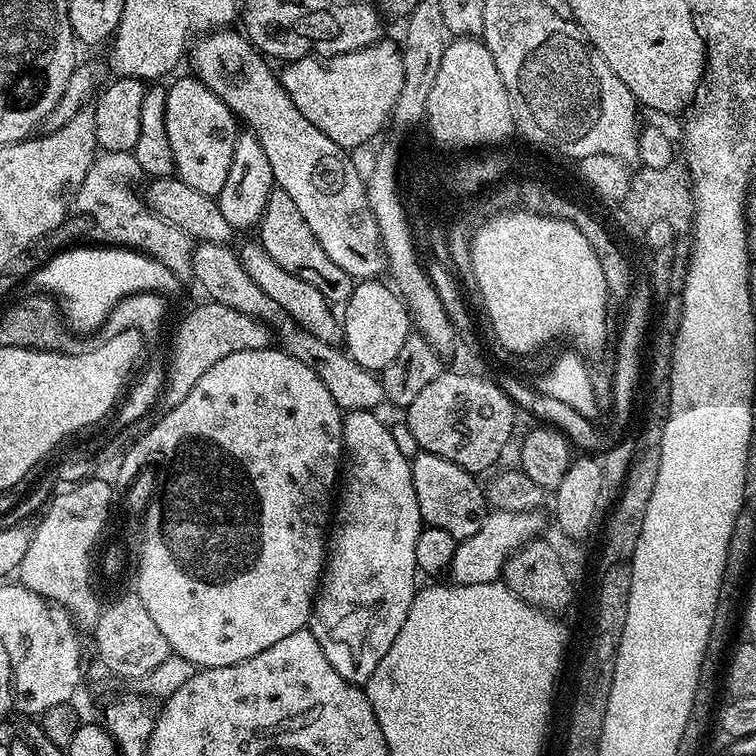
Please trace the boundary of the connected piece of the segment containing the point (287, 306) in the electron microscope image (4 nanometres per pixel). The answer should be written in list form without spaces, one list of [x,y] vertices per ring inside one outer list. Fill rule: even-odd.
[[[252,238],[252,240],[246,241],[241,248],[238,248],[238,255],[240,265],[242,265],[246,274],[254,280],[258,290],[262,290],[262,294],[274,298],[274,302],[278,302],[278,306],[283,312],[288,313],[299,327],[305,328],[313,336],[321,338],[331,337],[330,334],[335,328],[337,331],[337,317],[336,320],[332,317],[332,308],[328,305],[327,298],[316,289],[319,287],[303,275],[274,262],[274,258],[270,258],[270,254],[266,254],[266,250],[260,245],[259,239]]]

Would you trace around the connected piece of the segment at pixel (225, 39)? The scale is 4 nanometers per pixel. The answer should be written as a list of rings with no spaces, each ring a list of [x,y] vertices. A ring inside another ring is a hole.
[[[217,30],[199,37],[190,48],[191,71],[220,98],[233,116],[248,123],[245,125],[256,135],[262,150],[266,152],[266,162],[270,162],[275,187],[290,194],[294,206],[298,206],[298,214],[306,218],[306,226],[310,226],[314,238],[318,238],[322,250],[328,255],[328,264],[341,268],[348,276],[356,276],[357,281],[379,277],[385,271],[386,261],[384,249],[380,246],[380,231],[368,206],[368,195],[364,193],[363,175],[358,168],[356,172],[355,166],[348,161],[349,153],[345,149],[330,142],[326,134],[322,134],[313,124],[306,122],[306,118],[302,118],[298,106],[290,102],[281,79],[277,73],[276,76],[272,73],[273,65],[266,62],[265,57],[239,31],[232,31]]]

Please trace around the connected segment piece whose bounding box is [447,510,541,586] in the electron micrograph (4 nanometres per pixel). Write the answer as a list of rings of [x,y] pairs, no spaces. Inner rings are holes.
[[[489,511],[478,531],[470,538],[457,543],[452,561],[447,571],[452,572],[451,583],[478,586],[482,582],[497,582],[501,579],[504,564],[519,548],[529,544],[541,535],[539,511],[534,512],[497,512]]]

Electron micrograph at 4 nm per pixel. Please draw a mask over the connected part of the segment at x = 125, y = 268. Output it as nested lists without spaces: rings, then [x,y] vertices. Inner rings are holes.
[[[77,246],[60,252],[50,262],[42,265],[40,271],[35,273],[34,280],[41,284],[47,295],[58,299],[61,313],[73,331],[81,334],[90,334],[97,331],[103,325],[107,315],[126,296],[140,292],[154,292],[163,296],[171,296],[180,288],[179,275],[169,270],[168,266],[147,254],[134,249],[125,249],[117,246],[108,248],[88,248],[92,246]]]

